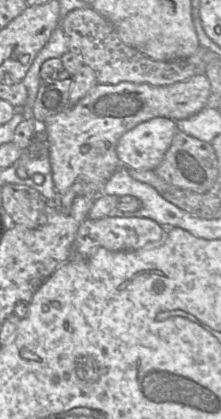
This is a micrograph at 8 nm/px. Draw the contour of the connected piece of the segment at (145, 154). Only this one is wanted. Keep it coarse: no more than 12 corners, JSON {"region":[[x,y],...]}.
{"region":[[152,118],[116,147],[122,167],[154,171],[178,131]]}

